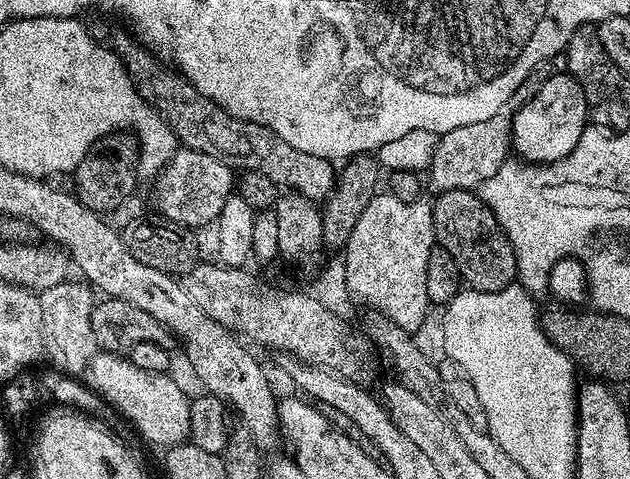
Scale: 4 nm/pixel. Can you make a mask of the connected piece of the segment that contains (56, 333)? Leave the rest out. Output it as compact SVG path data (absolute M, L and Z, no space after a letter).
M68 280L53 284L53 288L38 291L43 325L43 353L54 369L79 376L90 367L95 354L100 353L97 336L93 336L93 308L97 298L86 281Z

